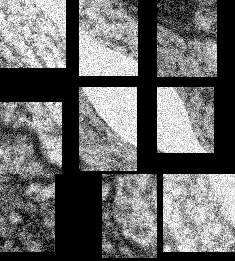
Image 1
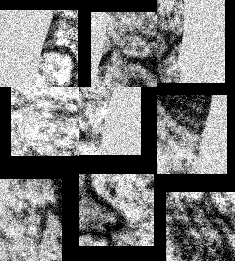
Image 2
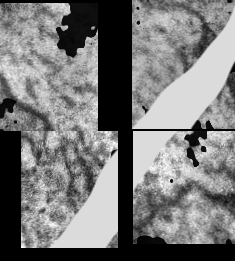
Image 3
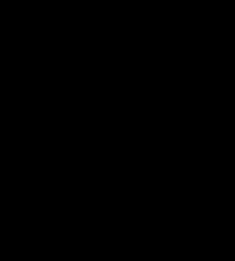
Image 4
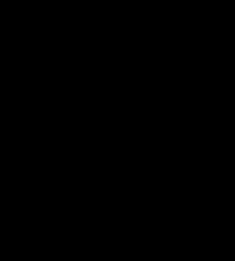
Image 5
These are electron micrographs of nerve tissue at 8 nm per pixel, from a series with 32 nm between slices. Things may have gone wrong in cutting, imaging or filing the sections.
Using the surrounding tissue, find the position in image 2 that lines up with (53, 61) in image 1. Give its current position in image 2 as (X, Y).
(26, 123)

